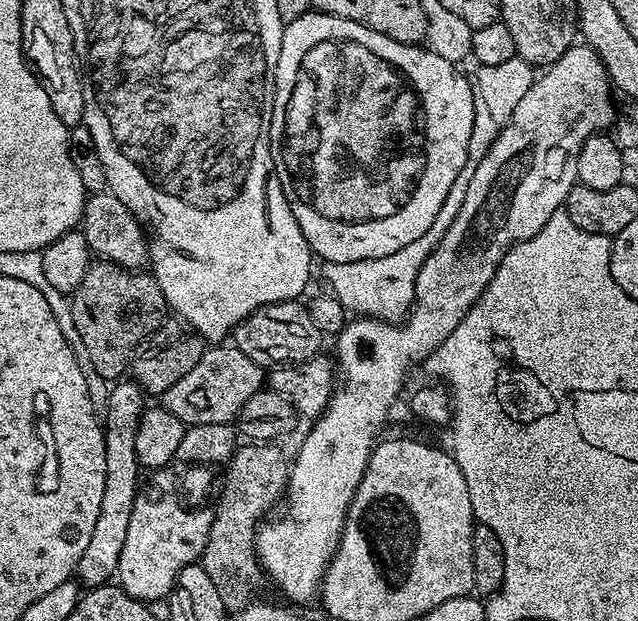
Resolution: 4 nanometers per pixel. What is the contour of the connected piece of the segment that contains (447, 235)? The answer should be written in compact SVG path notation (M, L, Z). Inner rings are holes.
M583 42L573 44L566 54L562 54L562 58L547 65L541 72L544 73L541 76L539 73L533 79L530 90L526 90L516 109L508 113L508 120L497 131L496 140L489 146L488 153L478 161L472 175L467 177L468 184L463 185L464 197L460 209L456 211L454 222L446 225L442 238L419 268L416 298L402 322L352 318L335 337L334 360L342 383L333 391L332 401L324 414L315 417L313 424L316 425L305 434L296 452L296 460L294 456L291 461L286 489L288 513L265 519L256 533L256 556L267 579L271 583L273 580L296 604L317 599L324 582L324 572L336 553L350 502L366 474L372 449L381 439L380 431L388 420L388 411L396 395L404 388L404 375L411 370L412 364L419 360L420 363L427 361L429 354L452 333L454 326L462 322L477 298L490 286L509 248L534 238L534 234L538 234L538 230L550 222L550 214L563 209L564 199L570 194L572 185L577 183L576 159L578 150L582 150L582 142L608 130L616 116L616 108L612 105L614 85L590 45Z

